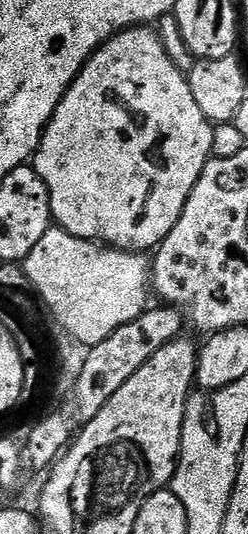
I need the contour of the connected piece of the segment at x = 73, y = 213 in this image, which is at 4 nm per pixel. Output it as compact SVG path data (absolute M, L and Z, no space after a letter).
M135 27L126 29L123 33L117 33L109 37L94 54L84 63L84 67L76 75L76 79L68 87L68 91L60 99L52 119L42 132L42 142L38 150L34 152L32 164L35 171L44 179L50 196L50 216L56 222L57 228L74 237L85 241L101 243L107 247L125 249L127 251L149 251L157 250L158 244L176 227L180 215L184 211L184 203L196 187L196 179L200 179L200 171L204 171L207 161L212 156L212 131L214 125L200 111L196 98L192 95L192 87L187 74L172 63L168 51L164 51L164 43L158 38L157 32L150 27Z

